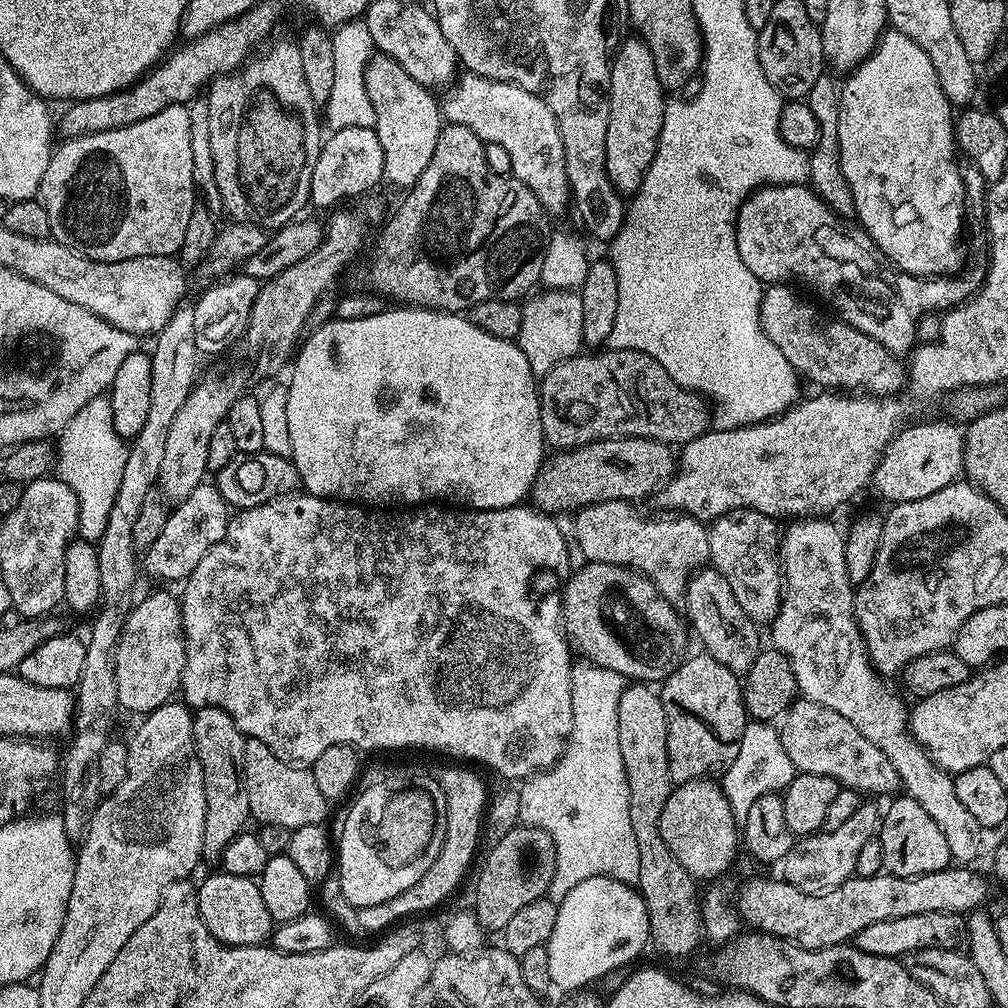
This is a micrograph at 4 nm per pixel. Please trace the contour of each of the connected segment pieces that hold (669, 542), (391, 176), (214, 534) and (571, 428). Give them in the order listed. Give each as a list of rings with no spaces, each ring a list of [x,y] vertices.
[[[607,500],[597,504],[587,504],[579,509],[576,516],[576,544],[584,555],[585,561],[594,564],[623,564],[633,572],[643,572],[666,599],[679,601],[688,589],[688,580],[692,573],[709,563],[712,551],[705,521],[687,514],[660,514],[647,516],[639,512],[635,503],[626,500]]]
[[[383,54],[373,55],[366,66],[366,94],[370,94],[370,106],[374,106],[375,130],[378,142],[382,142],[387,183],[397,184],[400,190],[412,188],[422,178],[422,170],[430,166],[430,158],[434,158],[434,146],[438,146],[442,127],[441,105],[394,58]]]
[[[215,483],[199,484],[181,504],[175,505],[169,511],[166,530],[156,539],[154,546],[150,546],[143,553],[142,568],[149,572],[156,580],[187,580],[194,566],[202,562],[202,558],[218,542],[224,540],[230,519],[230,506],[222,498]]]
[[[614,347],[588,355],[592,356],[581,354],[558,362],[539,381],[542,430],[553,449],[571,450],[615,436],[641,436],[683,446],[709,431],[709,401],[674,382],[654,358]]]

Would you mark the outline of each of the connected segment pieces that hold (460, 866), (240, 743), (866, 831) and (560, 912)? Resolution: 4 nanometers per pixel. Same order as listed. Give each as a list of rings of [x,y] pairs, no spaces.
[[[456,766],[460,768],[444,768],[438,772],[440,788],[446,798],[446,838],[438,858],[434,858],[434,866],[422,874],[422,878],[410,890],[382,902],[378,906],[366,906],[359,909],[360,932],[383,933],[393,926],[399,925],[407,916],[416,916],[419,912],[428,912],[436,908],[460,883],[476,856],[476,847],[482,844],[482,829],[485,827],[485,813],[490,801],[490,791],[484,785],[477,769],[472,766]]]
[[[198,708],[192,717],[194,742],[200,765],[204,768],[206,790],[206,826],[204,827],[204,856],[219,861],[229,842],[249,823],[248,799],[244,793],[245,735],[238,730],[234,718],[224,708]]]
[[[864,802],[854,810],[854,814],[850,814],[850,818],[846,818],[846,822],[842,822],[842,826],[838,826],[838,830],[821,830],[797,839],[782,862],[783,879],[803,892],[833,892],[847,880],[853,879],[858,853],[862,846],[866,846],[866,842],[879,833],[881,819],[881,809]]]
[[[609,876],[586,878],[586,882],[578,882],[566,898],[558,901],[554,934],[550,934],[547,942],[550,964],[551,987],[561,988],[564,994],[576,994],[592,986],[592,983],[603,981],[612,972],[627,969],[631,960],[640,956],[644,947],[649,947],[648,915],[644,900],[633,885],[623,884]]]

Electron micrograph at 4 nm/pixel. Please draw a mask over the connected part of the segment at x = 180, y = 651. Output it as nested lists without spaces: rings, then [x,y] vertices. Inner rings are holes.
[[[152,592],[129,612],[116,644],[118,705],[128,712],[147,714],[169,703],[180,692],[186,666],[186,642],[180,601],[168,592]]]

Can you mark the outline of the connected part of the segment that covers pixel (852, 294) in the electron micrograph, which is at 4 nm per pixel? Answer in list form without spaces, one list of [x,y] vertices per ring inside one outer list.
[[[803,183],[770,184],[749,192],[740,205],[736,245],[746,270],[765,285],[795,282],[813,288],[830,307],[840,311],[839,319],[903,357],[917,343],[916,323],[920,316],[935,308],[947,310],[963,304],[965,293],[960,293],[956,278],[921,278],[889,266],[868,233],[848,224],[831,212],[811,187]]]

